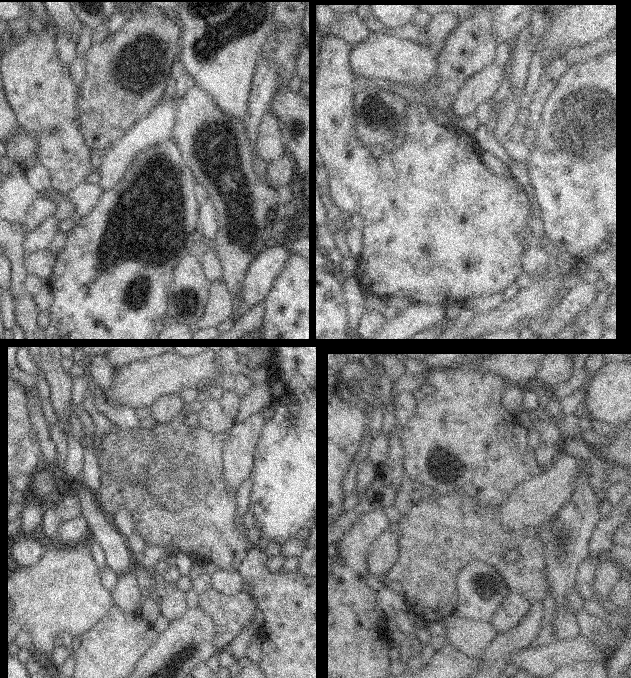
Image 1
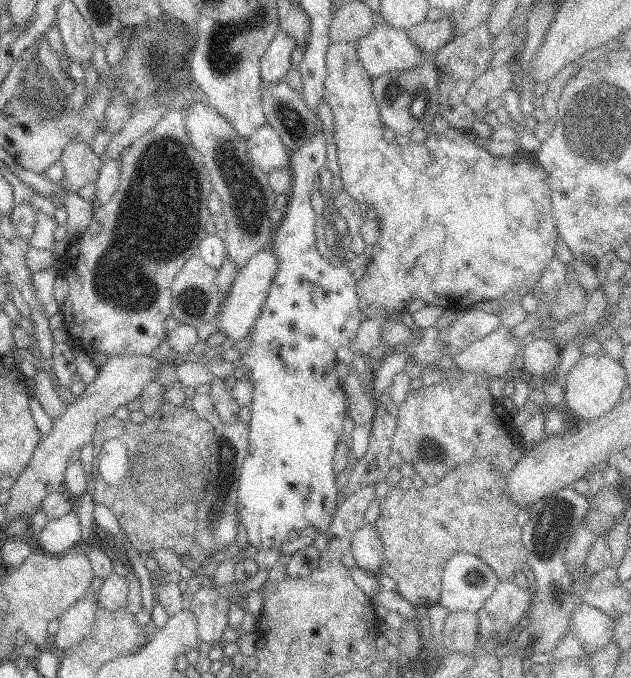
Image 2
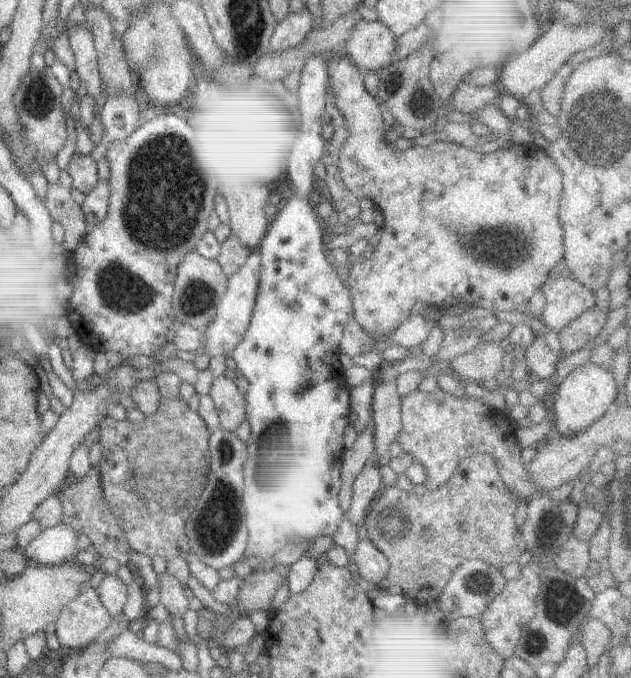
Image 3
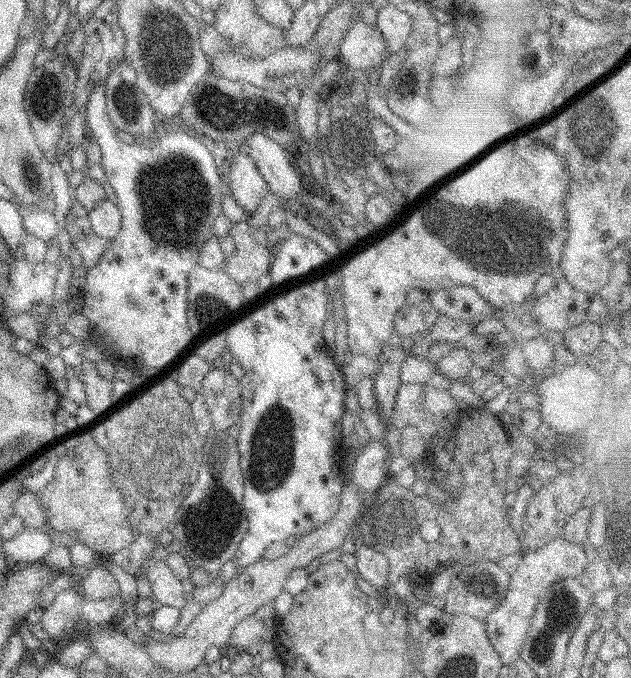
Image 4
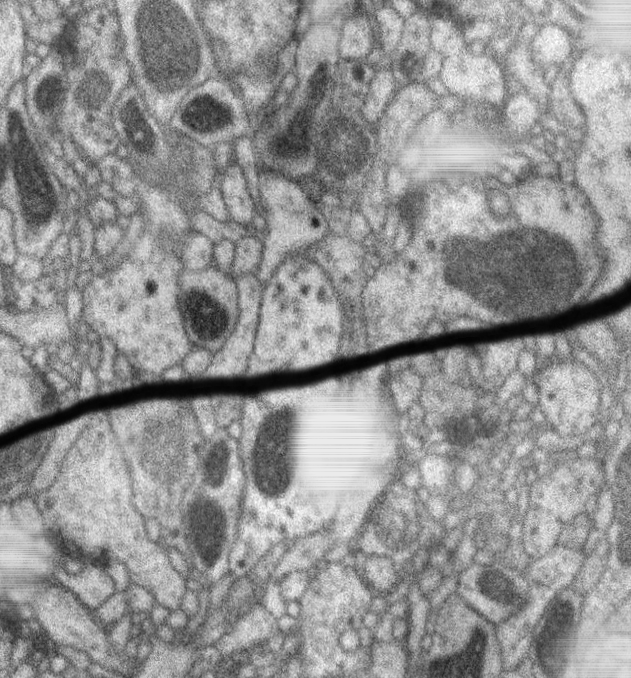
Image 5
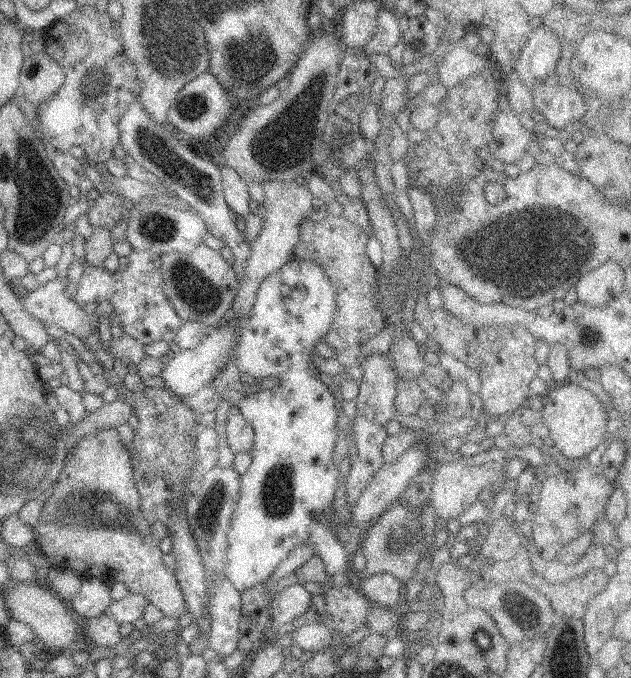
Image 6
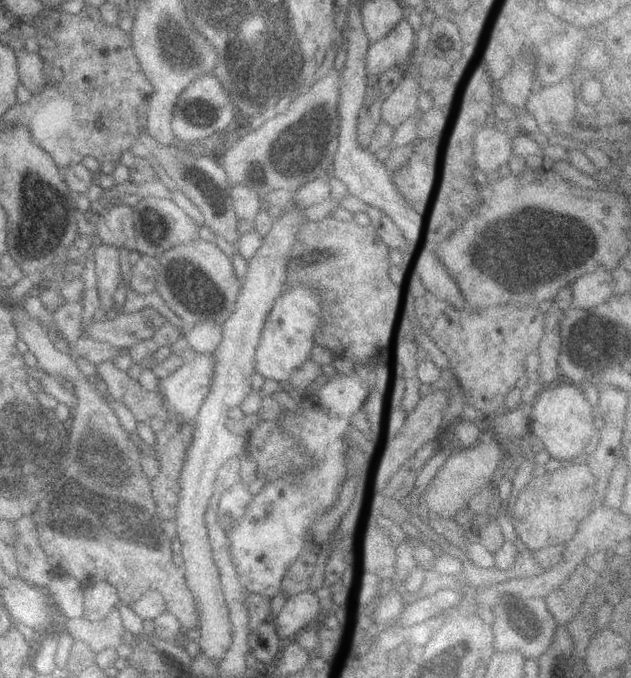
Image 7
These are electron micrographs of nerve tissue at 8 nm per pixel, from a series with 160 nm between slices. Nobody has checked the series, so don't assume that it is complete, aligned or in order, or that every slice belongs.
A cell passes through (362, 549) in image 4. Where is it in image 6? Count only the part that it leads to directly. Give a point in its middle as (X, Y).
(381, 589)

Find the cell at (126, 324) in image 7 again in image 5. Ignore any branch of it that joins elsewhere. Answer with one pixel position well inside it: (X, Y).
(49, 326)

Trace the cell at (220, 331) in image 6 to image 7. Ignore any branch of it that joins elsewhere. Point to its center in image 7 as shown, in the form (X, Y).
(182, 392)

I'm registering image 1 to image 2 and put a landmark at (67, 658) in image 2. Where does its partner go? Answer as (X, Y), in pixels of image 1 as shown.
(75, 665)

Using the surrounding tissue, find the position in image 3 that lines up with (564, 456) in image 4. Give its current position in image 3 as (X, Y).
(569, 463)

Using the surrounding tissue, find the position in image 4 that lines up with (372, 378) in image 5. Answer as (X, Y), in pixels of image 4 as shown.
(371, 389)

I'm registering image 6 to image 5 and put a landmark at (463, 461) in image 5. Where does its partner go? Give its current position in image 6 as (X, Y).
(466, 471)

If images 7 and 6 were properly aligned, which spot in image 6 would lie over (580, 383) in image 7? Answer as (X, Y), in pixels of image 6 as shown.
(594, 387)

